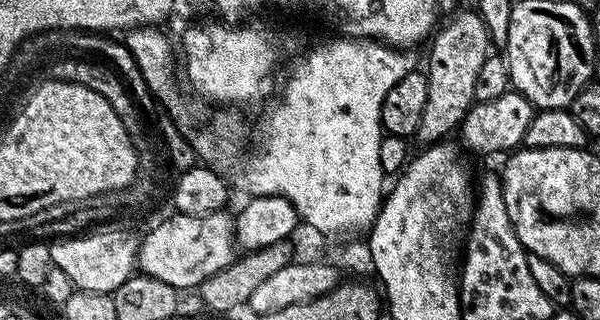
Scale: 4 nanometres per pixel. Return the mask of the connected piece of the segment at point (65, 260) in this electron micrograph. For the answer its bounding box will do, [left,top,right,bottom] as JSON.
[49,228,140,292]

